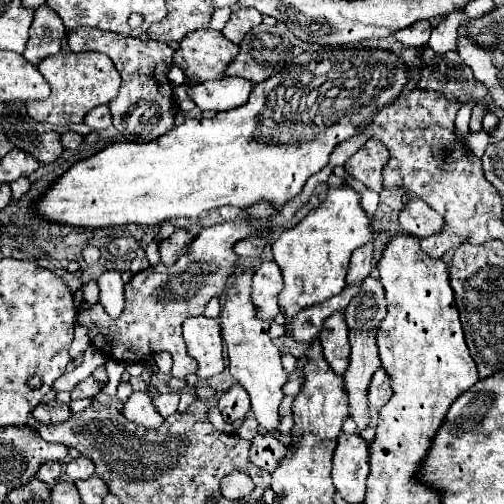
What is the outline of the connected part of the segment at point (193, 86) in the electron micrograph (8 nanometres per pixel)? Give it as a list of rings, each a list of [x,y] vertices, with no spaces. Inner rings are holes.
[[[223,77],[205,83],[187,83],[189,97],[201,111],[229,111],[241,107],[253,89],[239,77]]]

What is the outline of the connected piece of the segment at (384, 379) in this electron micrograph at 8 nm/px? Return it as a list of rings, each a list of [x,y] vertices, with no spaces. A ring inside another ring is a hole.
[[[379,369],[373,375],[371,387],[369,387],[369,405],[371,405],[371,409],[381,409],[389,401],[391,393],[393,391],[391,391],[391,385],[389,385],[387,371],[385,369]]]

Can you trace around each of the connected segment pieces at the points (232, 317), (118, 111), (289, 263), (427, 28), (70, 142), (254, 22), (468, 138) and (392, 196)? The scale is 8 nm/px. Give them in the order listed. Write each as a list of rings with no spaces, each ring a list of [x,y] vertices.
[[[247,271],[237,277],[237,283],[229,287],[227,301],[221,311],[221,333],[227,343],[229,353],[229,369],[231,375],[239,381],[239,385],[249,393],[253,415],[259,425],[267,431],[279,431],[279,403],[283,399],[281,387],[287,383],[287,373],[281,365],[279,349],[269,339],[269,325],[271,321],[259,321],[255,317],[255,309],[251,309],[251,277],[253,273]]]
[[[77,27],[67,31],[67,45],[71,51],[99,51],[105,53],[115,69],[121,75],[121,89],[117,99],[109,103],[113,115],[113,127],[121,133],[125,141],[131,143],[149,143],[161,135],[165,135],[173,127],[175,119],[175,99],[173,87],[167,79],[167,71],[173,65],[171,55],[173,49],[167,43],[145,41],[139,37],[125,37],[119,33],[95,29],[95,27]]]
[[[341,187],[329,189],[327,201],[323,201],[321,207],[313,209],[299,225],[279,235],[279,239],[273,243],[273,255],[285,279],[285,289],[279,293],[279,307],[283,307],[287,323],[291,323],[301,309],[323,303],[325,299],[331,299],[343,291],[347,285],[345,275],[351,253],[359,245],[365,245],[367,237],[371,237],[367,221],[371,221],[371,217],[363,213],[359,193],[351,187]]]
[[[419,21],[413,27],[407,27],[395,35],[395,39],[403,45],[413,45],[413,47],[425,47],[427,37],[431,33],[431,23],[429,21]]]
[[[67,131],[63,137],[61,137],[61,143],[63,143],[63,147],[65,149],[77,149],[81,143],[83,143],[83,135],[79,135],[79,133],[73,133],[73,131]]]
[[[237,9],[231,13],[231,19],[227,21],[225,29],[223,29],[223,35],[239,45],[243,41],[243,37],[253,29],[257,27],[259,23],[263,21],[263,15],[257,11],[257,9]]]
[[[479,131],[479,133],[467,133],[465,137],[463,137],[463,143],[467,145],[467,149],[475,155],[475,157],[483,157],[483,153],[485,153],[485,149],[487,149],[489,145],[489,137],[487,137],[487,133],[485,131]]]
[[[402,187],[383,189],[383,191],[379,193],[380,203],[383,203],[396,211],[402,210],[404,204],[401,204],[400,191],[402,196],[407,192],[407,190]]]

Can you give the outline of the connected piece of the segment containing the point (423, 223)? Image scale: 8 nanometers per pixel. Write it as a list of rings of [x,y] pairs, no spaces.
[[[413,197],[405,209],[399,213],[399,223],[401,227],[411,233],[417,239],[425,239],[431,237],[435,233],[443,231],[443,217],[439,213],[435,213],[423,199]]]

